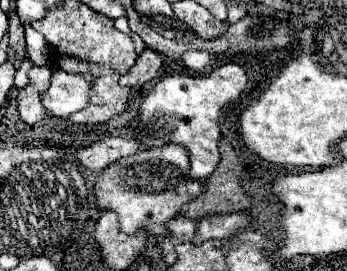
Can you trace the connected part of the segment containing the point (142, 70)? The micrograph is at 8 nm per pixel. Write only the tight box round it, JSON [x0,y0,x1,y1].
[120,48,162,88]

